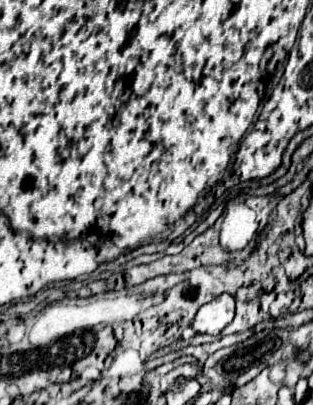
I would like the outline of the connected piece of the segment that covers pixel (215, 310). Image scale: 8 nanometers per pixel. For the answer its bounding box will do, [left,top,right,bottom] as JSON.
[192,293,234,335]

